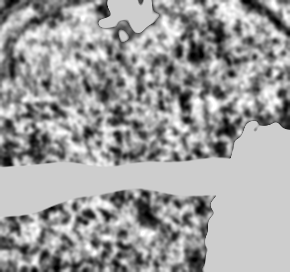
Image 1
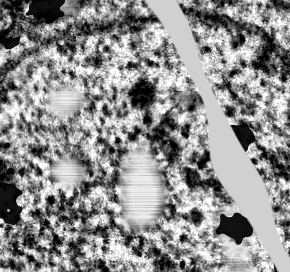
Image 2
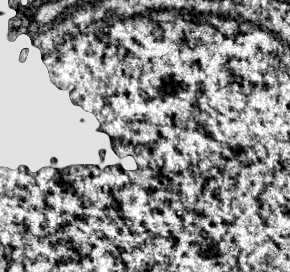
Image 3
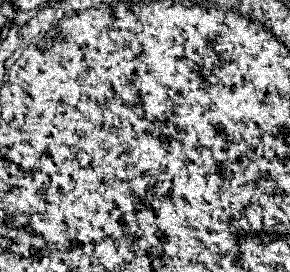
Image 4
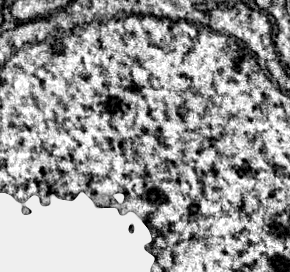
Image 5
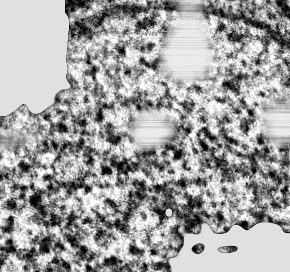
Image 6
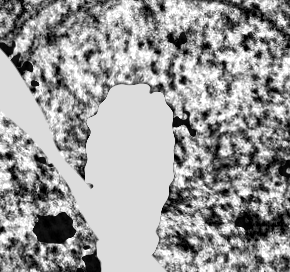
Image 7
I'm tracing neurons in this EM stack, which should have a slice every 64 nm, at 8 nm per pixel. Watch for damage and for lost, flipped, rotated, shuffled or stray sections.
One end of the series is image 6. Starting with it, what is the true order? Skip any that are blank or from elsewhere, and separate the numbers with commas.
6, 7, 4, 1, 3, 2, 5

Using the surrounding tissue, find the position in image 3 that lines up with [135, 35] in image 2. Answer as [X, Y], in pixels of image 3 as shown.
[160, 27]

